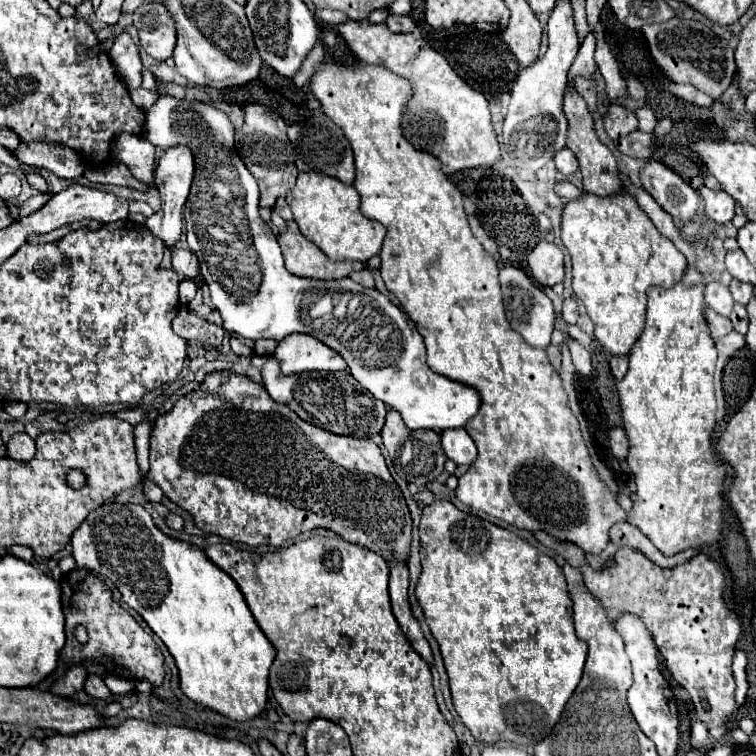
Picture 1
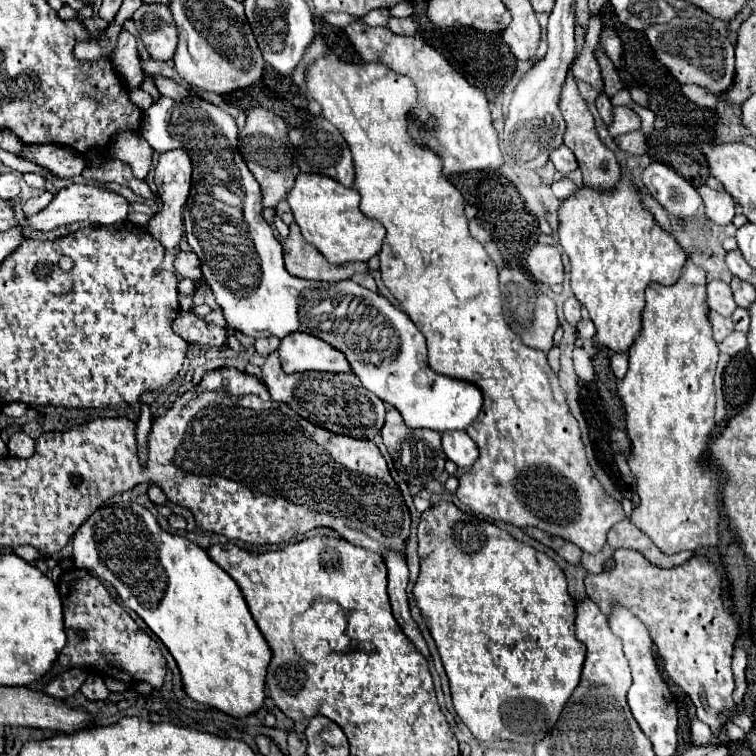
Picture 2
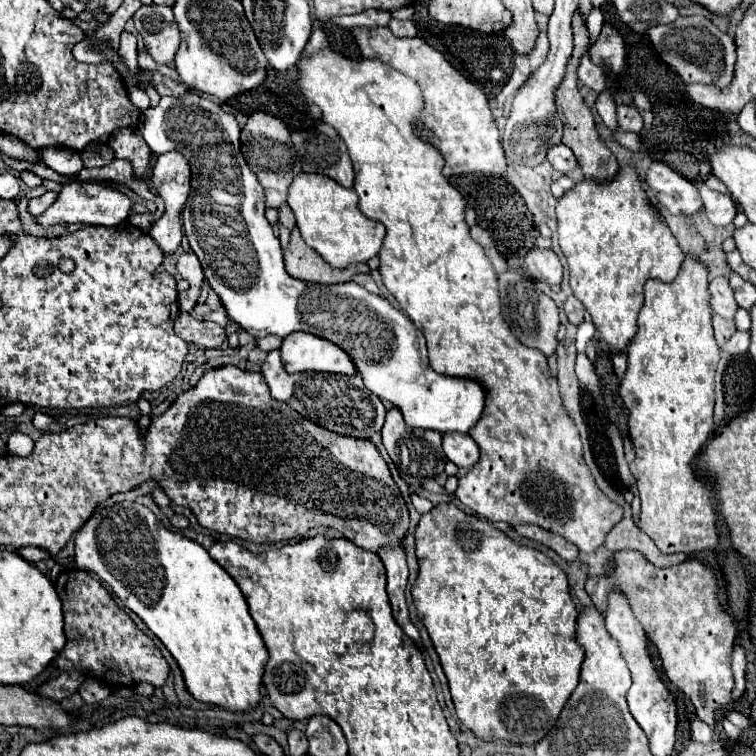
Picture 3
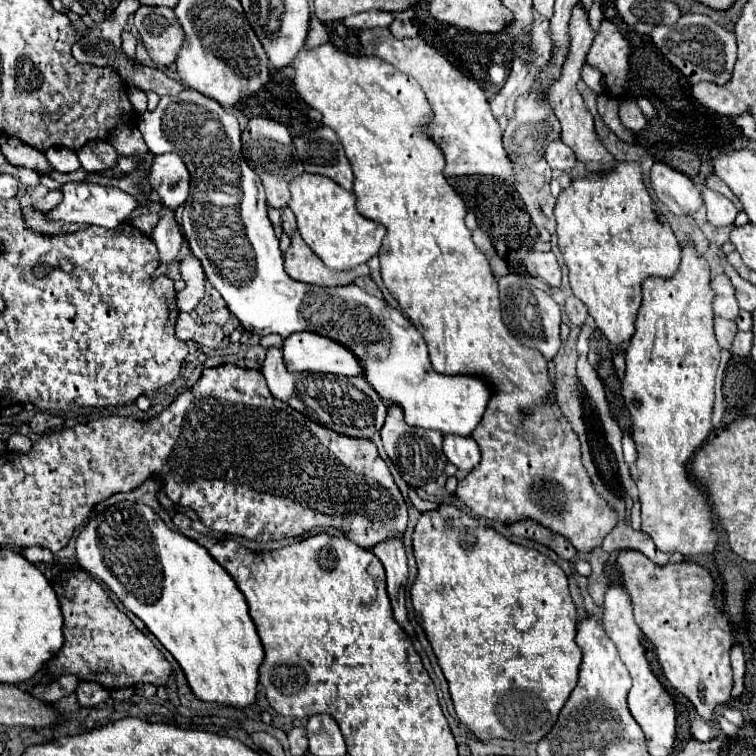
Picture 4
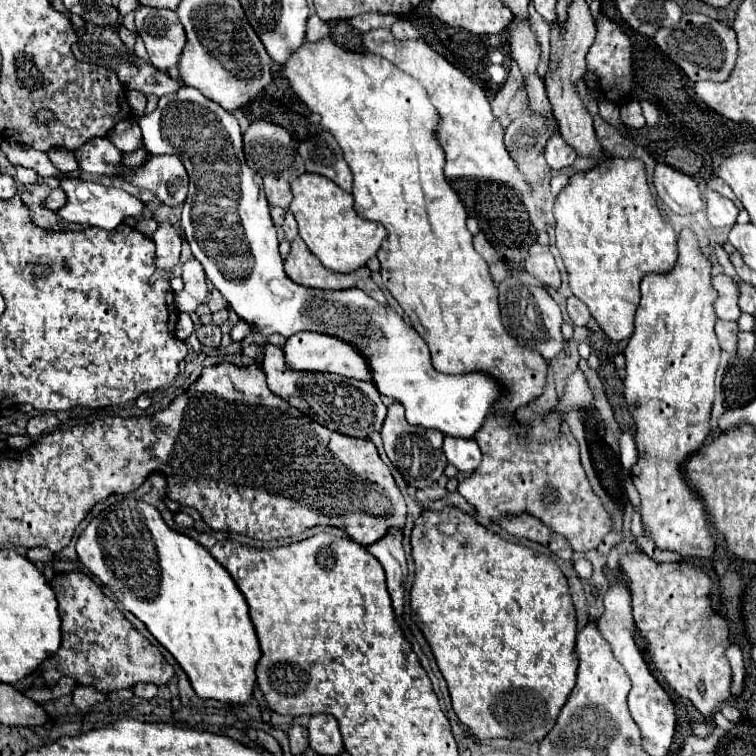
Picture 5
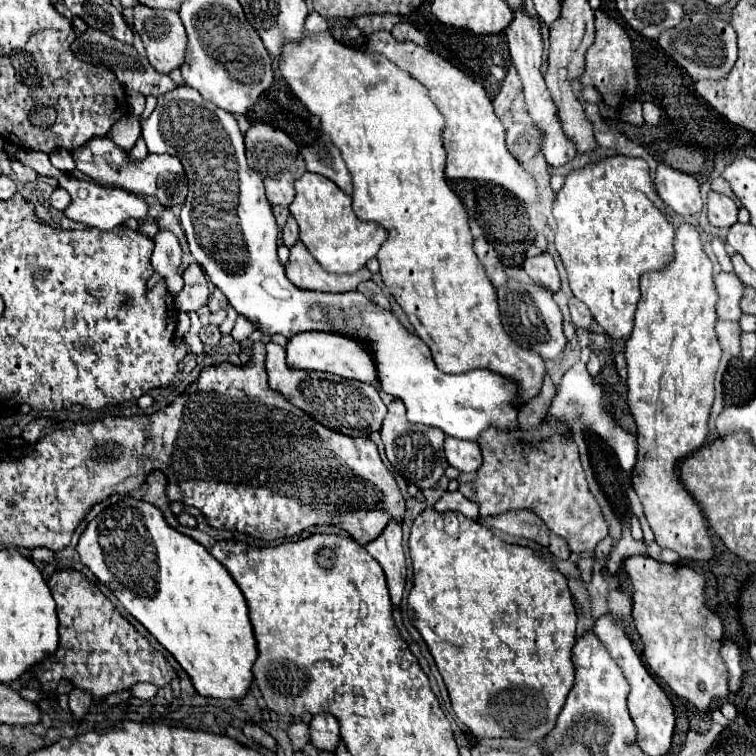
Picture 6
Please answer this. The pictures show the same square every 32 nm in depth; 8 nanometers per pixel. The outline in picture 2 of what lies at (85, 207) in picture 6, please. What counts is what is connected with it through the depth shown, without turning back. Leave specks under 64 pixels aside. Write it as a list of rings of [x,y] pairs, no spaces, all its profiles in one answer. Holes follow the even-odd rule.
[[[70,184],[62,188],[40,214],[30,216],[28,224],[38,230],[52,230],[60,224],[72,224],[72,222],[92,222],[100,226],[110,226],[110,224],[126,220],[126,210],[128,210],[128,200],[116,192],[90,186],[90,184]]]

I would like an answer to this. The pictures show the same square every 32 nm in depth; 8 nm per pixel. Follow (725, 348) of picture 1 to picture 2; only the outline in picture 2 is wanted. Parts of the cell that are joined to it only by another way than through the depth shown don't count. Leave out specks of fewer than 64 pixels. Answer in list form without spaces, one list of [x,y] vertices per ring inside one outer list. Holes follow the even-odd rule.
[[[732,332],[732,334],[728,336],[728,340],[724,340],[718,348],[720,348],[720,352],[732,356],[732,354],[744,352],[744,350],[746,350],[746,344],[748,344],[748,336],[746,336],[744,332]]]

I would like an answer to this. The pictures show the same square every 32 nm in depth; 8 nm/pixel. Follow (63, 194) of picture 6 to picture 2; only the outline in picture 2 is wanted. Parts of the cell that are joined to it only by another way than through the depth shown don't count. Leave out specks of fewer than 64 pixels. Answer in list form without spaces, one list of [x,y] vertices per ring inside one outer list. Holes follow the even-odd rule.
[[[42,192],[40,196],[34,196],[34,198],[26,200],[26,204],[24,204],[24,214],[26,214],[26,216],[32,216],[32,214],[42,212],[42,210],[52,202],[52,198],[54,198],[52,192]]]

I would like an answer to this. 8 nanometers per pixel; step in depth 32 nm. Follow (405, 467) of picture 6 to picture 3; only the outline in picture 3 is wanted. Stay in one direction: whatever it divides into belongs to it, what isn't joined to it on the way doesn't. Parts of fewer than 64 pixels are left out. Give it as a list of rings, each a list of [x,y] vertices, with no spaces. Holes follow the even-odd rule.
[[[390,408],[386,414],[386,424],[382,428],[382,442],[388,450],[388,456],[392,458],[396,470],[406,480],[408,486],[418,488],[426,478],[436,478],[444,472],[446,456],[442,452],[442,434],[434,430],[422,430],[422,428],[410,428],[406,426],[402,412],[396,408]]]

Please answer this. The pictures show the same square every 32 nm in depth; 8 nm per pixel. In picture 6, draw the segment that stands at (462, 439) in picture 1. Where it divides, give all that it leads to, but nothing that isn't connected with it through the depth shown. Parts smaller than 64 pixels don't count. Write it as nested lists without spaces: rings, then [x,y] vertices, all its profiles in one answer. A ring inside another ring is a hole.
[[[446,438],[444,454],[446,454],[448,464],[454,466],[460,472],[476,472],[482,466],[482,450],[480,450],[480,446],[468,442],[468,440]]]

